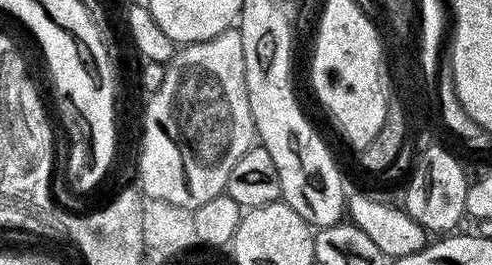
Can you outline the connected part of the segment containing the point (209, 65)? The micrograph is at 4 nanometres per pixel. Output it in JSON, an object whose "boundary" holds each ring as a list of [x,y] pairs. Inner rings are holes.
{"boundary":[[[232,26],[216,37],[176,49],[172,59],[165,64],[161,86],[146,99],[145,104],[153,104],[153,112],[161,116],[161,124],[169,124],[173,132],[177,132],[177,128],[185,132],[185,144],[181,144],[181,148],[185,148],[185,168],[189,168],[189,184],[193,184],[193,196],[197,196],[202,205],[222,195],[228,189],[231,171],[236,163],[247,150],[254,147],[257,140],[247,97],[240,29]]]}

